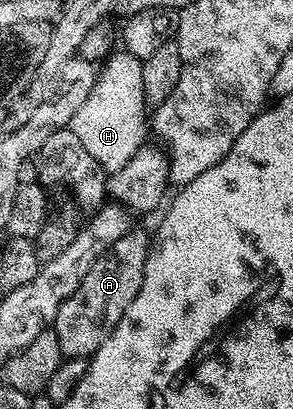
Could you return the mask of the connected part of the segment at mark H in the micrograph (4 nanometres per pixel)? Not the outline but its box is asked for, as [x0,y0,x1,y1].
[71,51,149,171]

